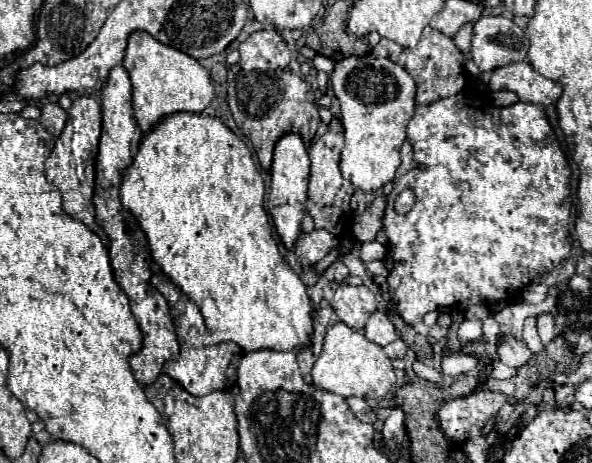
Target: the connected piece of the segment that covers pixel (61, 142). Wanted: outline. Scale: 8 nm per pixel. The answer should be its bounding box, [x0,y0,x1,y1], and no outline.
[46,95,108,248]

